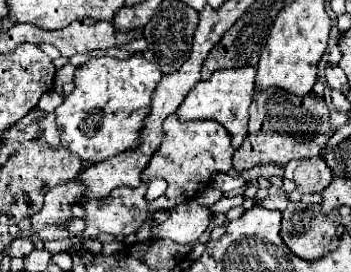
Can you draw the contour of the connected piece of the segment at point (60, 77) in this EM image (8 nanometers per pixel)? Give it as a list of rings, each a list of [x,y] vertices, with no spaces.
[[[71,63],[63,65],[63,67],[57,69],[57,73],[55,73],[55,83],[57,83],[57,85],[71,83],[73,81],[73,71],[75,71],[75,67],[71,65]]]

